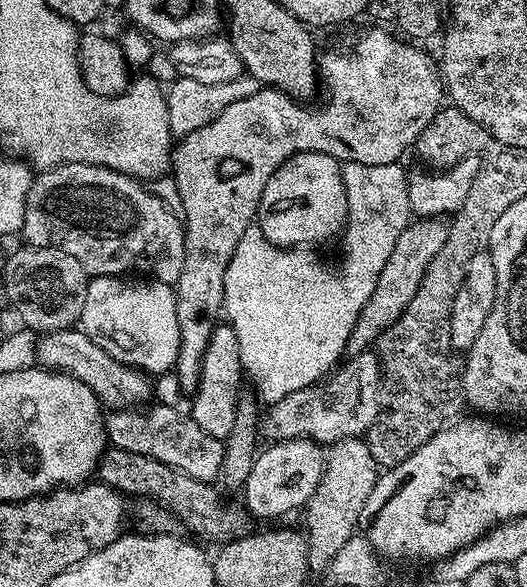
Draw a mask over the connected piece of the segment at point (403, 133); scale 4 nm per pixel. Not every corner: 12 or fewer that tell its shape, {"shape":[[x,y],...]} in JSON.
{"shape":[[378,24],[321,51],[323,106],[259,88],[181,135],[173,373],[198,387],[224,272],[292,156],[392,164],[439,63]]}

